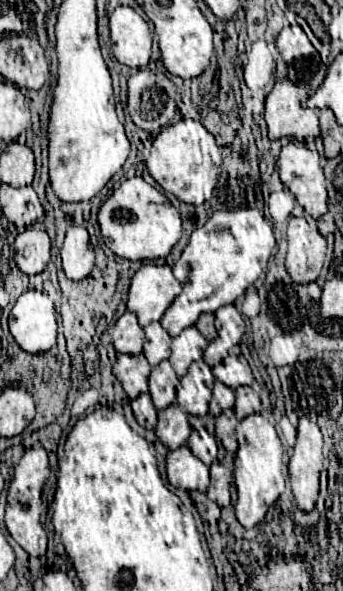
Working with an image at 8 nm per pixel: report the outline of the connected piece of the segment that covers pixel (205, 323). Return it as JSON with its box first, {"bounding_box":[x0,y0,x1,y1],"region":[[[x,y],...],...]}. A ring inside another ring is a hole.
{"bounding_box":[196,312,216,340],"region":[[[212,312],[200,314],[200,318],[198,318],[198,322],[196,322],[196,328],[202,332],[202,336],[206,336],[206,340],[214,340],[214,336],[216,336],[214,314],[212,314]]]}

